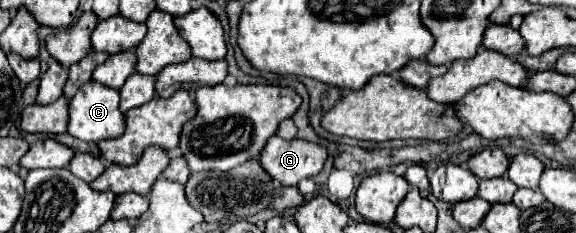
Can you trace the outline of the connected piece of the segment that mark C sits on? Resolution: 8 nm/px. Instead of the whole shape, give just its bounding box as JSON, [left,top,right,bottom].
[68,82,126,142]

